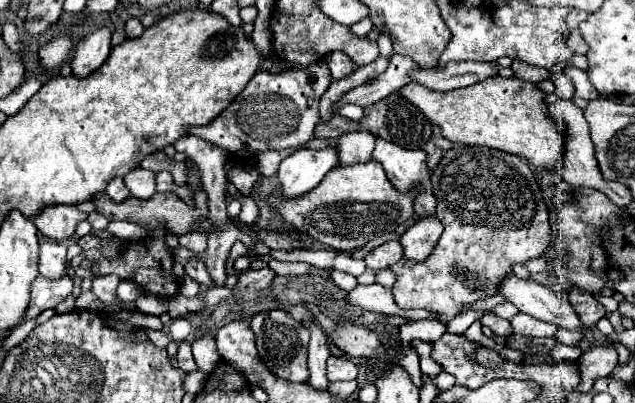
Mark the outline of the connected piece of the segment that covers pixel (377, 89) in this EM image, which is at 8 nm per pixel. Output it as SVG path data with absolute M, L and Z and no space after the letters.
M395 54L391 58L389 68L383 74L379 74L377 78L373 78L367 84L361 84L359 88L353 88L347 94L343 94L339 98L339 102L333 106L333 112L337 112L347 102L357 104L357 106L369 106L369 104L383 100L391 92L395 92L411 82L411 78L407 78L407 70L411 70L411 68L417 68L417 64L411 62L411 58L403 58L403 56Z

